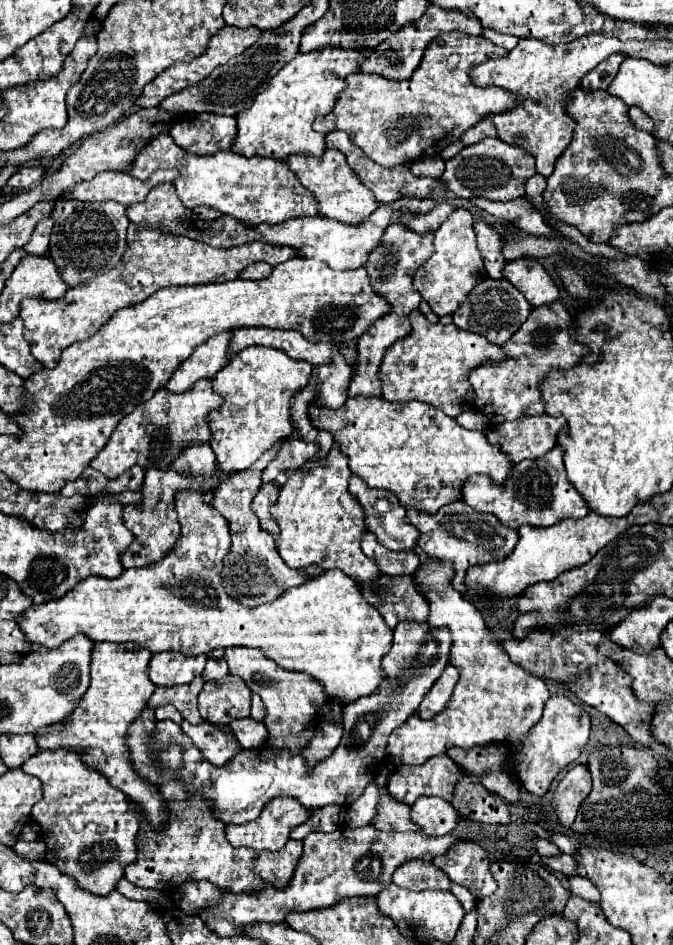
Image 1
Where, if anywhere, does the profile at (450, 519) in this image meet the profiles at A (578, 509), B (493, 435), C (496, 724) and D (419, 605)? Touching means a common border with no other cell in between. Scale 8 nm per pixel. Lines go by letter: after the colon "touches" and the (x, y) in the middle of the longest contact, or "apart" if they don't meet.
A: touches (490, 513)
B: apart
C: touches (452, 576)
D: apart

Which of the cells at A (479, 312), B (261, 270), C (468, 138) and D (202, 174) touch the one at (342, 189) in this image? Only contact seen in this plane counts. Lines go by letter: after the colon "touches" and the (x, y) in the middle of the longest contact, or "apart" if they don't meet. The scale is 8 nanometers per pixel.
A: apart
B: apart
C: apart
D: touches (302, 185)

